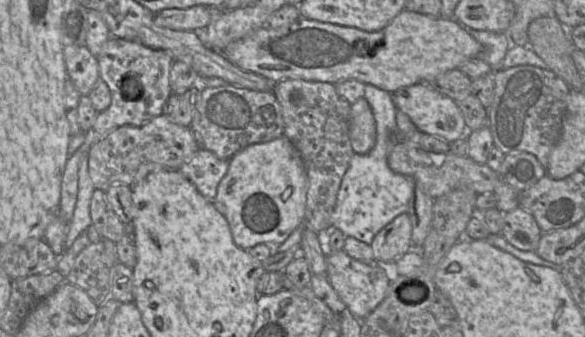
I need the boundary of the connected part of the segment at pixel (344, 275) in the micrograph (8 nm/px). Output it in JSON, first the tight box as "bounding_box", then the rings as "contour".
{"bounding_box":[326,250,392,320],"contour":[[[344,250],[326,255],[326,276],[350,312],[359,320],[366,318],[385,298],[392,278],[391,265],[364,263],[351,258]]]}

